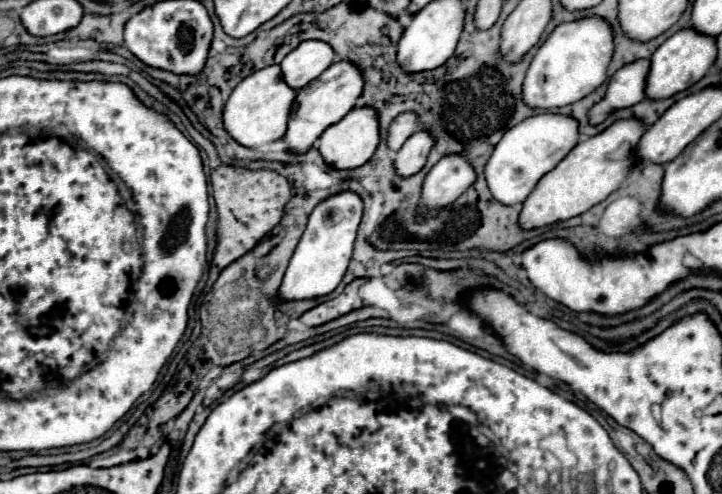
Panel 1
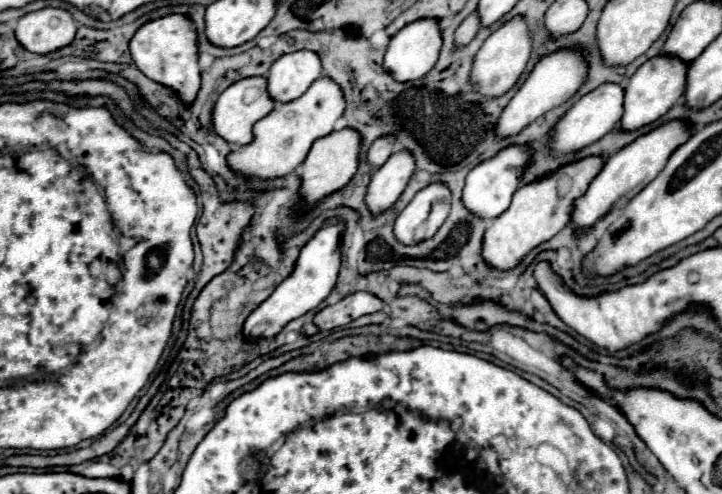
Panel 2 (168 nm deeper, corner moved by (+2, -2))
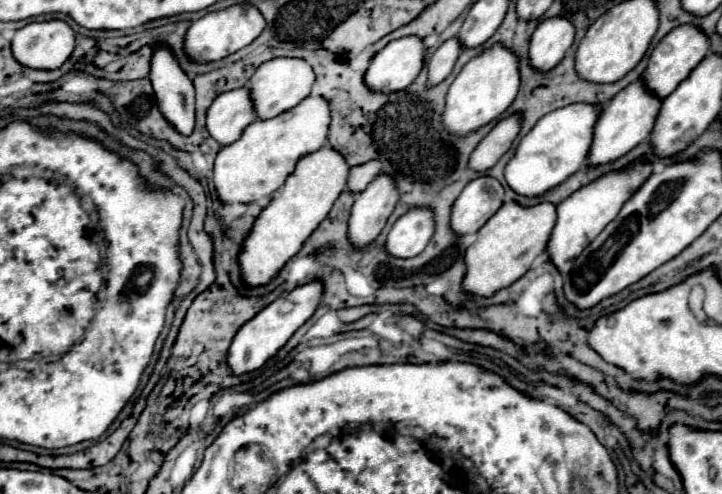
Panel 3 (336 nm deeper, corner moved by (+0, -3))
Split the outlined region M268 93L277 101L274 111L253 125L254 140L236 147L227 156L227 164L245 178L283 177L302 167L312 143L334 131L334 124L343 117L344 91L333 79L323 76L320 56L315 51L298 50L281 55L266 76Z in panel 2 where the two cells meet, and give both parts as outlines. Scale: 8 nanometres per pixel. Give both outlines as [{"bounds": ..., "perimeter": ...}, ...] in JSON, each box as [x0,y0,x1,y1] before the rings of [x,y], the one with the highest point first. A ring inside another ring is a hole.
[{"bounds":[266,50,323,103],"perimeter":[[[298,50],[281,55],[266,76],[268,93],[277,103],[301,97],[308,87],[323,76],[320,56],[315,51]]]},{"bounds":[227,76,346,179],"perimeter":[[[321,76],[308,87],[301,97],[286,103],[277,103],[270,115],[256,122],[253,125],[254,140],[252,143],[232,150],[227,156],[227,164],[233,171],[241,173],[245,178],[255,176],[261,179],[272,179],[291,174],[302,167],[312,143],[334,131],[334,124],[343,117],[344,110],[346,110],[345,97],[340,85],[327,76]]]}]

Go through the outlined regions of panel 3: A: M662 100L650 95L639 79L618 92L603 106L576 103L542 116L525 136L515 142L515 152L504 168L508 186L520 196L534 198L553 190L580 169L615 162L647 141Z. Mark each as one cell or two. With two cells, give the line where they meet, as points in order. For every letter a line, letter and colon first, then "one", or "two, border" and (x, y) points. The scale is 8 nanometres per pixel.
A: two, border (601, 106), (593, 124), (591, 142), (584, 163), (585, 167)

